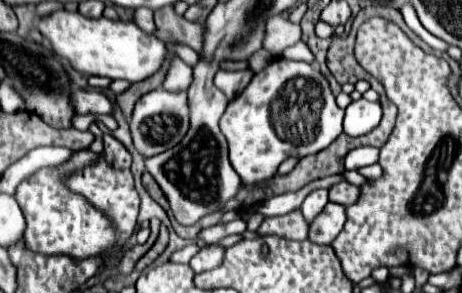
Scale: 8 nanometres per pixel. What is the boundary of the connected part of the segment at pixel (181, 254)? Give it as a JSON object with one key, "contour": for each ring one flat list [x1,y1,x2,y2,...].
{"contour":[[189,244,189,246,181,248,181,250,177,250,177,252,171,256,171,260,173,260,173,262,189,262,199,250,201,250,201,248,199,248,197,244]]}

